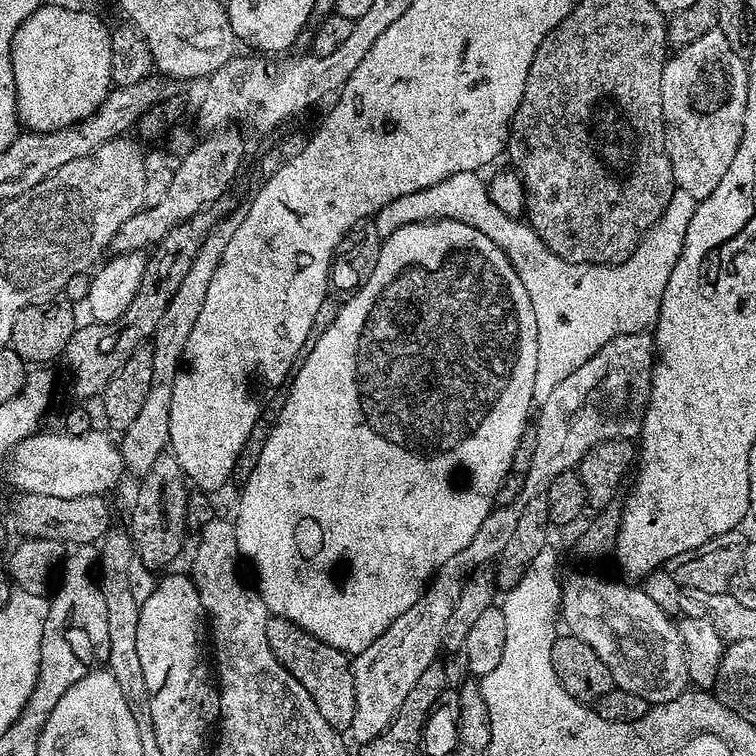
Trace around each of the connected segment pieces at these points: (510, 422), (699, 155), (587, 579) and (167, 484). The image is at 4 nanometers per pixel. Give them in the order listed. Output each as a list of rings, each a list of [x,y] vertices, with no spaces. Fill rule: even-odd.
[[[423,220],[420,224],[402,226],[398,230],[394,230],[394,234],[383,237],[378,254],[378,264],[374,268],[373,274],[361,288],[357,289],[355,294],[347,297],[340,304],[338,318],[334,318],[332,325],[322,335],[311,341],[302,363],[295,369],[286,388],[286,399],[278,422],[270,430],[270,438],[266,438],[266,446],[262,446],[262,455],[258,458],[258,466],[254,466],[250,478],[243,481],[241,487],[244,489],[240,492],[240,505],[236,508],[236,520],[234,519],[238,546],[241,557],[247,563],[249,560],[256,567],[256,576],[260,579],[258,591],[260,597],[264,599],[269,613],[294,622],[302,630],[314,634],[314,638],[326,642],[326,646],[334,646],[349,654],[366,650],[366,646],[370,646],[375,640],[382,638],[385,630],[398,618],[402,618],[402,614],[406,614],[406,610],[410,610],[410,606],[414,606],[414,602],[418,602],[418,598],[422,598],[422,594],[428,588],[428,583],[432,580],[434,570],[441,568],[446,562],[450,562],[450,558],[454,558],[454,554],[458,554],[458,550],[464,549],[470,543],[470,538],[474,538],[474,534],[478,534],[478,526],[482,526],[482,522],[486,522],[486,514],[492,512],[498,500],[496,495],[499,494],[500,487],[503,486],[504,479],[507,478],[508,471],[511,470],[512,463],[516,460],[520,439],[523,438],[524,431],[527,428],[529,431],[530,428],[530,417],[534,412],[532,398],[534,370],[538,370],[538,322],[534,318],[534,306],[530,306],[530,294],[526,294],[526,286],[522,286],[522,278],[518,278],[514,266],[508,261],[504,251],[498,246],[494,246],[494,242],[490,242],[490,238],[486,238],[486,234],[482,234],[482,230],[474,230],[474,226],[466,226],[462,222],[454,222],[453,220]]]
[[[719,30],[706,32],[696,41],[673,51],[662,70],[662,114],[664,141],[674,170],[676,187],[686,190],[696,201],[714,194],[714,186],[722,182],[744,133],[746,94],[748,93],[748,66],[745,57],[736,53]]]
[[[574,572],[568,575],[567,578],[564,578],[561,583],[560,616],[562,622],[564,620],[565,624],[568,626],[567,631],[571,635],[576,636],[582,642],[586,642],[586,644],[590,646],[596,654],[598,654],[602,662],[605,662],[606,666],[610,669],[611,678],[615,687],[627,690],[630,694],[641,695],[641,697],[645,698],[650,706],[654,704],[665,704],[666,702],[673,701],[674,698],[680,696],[684,691],[687,691],[690,684],[689,667],[686,666],[685,646],[682,642],[680,629],[677,626],[677,623],[669,616],[669,613],[664,612],[661,610],[660,606],[655,605],[655,603],[651,601],[650,596],[644,592],[643,587],[625,581],[622,582],[606,580],[586,572]]]
[[[165,454],[158,458],[158,462],[154,462],[154,466],[150,466],[146,475],[139,477],[138,484],[140,489],[132,504],[132,528],[130,527],[134,556],[153,570],[168,568],[179,558],[180,551],[184,548],[189,481],[175,456]]]

